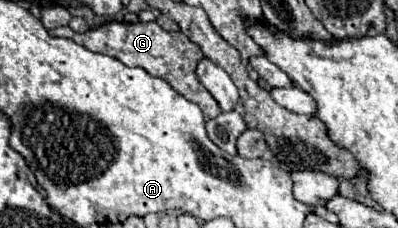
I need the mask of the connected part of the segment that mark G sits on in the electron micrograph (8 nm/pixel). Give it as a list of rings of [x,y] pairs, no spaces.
[[[110,21],[110,23],[104,23],[100,27],[90,29],[86,33],[76,33],[70,27],[58,27],[58,29],[52,29],[50,35],[72,39],[72,41],[84,45],[86,49],[90,49],[94,53],[110,55],[128,67],[146,69],[152,77],[160,77],[160,79],[168,81],[182,97],[200,105],[206,119],[213,119],[221,113],[216,100],[202,87],[202,83],[196,77],[196,67],[198,67],[198,61],[204,59],[204,53],[200,51],[200,47],[196,43],[192,43],[180,31],[164,31],[156,21],[154,23]]]

